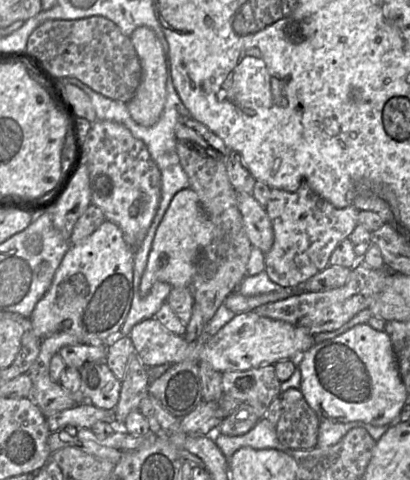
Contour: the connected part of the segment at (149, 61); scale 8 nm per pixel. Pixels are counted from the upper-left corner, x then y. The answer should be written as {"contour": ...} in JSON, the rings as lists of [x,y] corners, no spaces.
{"contour":[[[146,26],[136,28],[130,36],[130,41],[141,64],[141,80],[126,106],[135,123],[150,127],[159,120],[166,102],[166,64],[163,47],[154,31]]]}

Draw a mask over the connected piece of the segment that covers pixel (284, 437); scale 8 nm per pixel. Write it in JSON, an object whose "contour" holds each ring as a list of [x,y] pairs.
{"contour":[[[290,388],[281,395],[282,413],[276,425],[279,441],[290,449],[316,447],[320,419],[300,389]]]}

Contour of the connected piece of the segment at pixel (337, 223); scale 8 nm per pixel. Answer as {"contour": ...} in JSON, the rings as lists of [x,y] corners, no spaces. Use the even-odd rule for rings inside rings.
{"contour":[[[303,183],[295,192],[271,189],[264,208],[274,233],[273,245],[265,254],[264,271],[284,289],[301,286],[329,266],[329,258],[336,246],[348,238],[358,225],[358,209],[336,208]]]}

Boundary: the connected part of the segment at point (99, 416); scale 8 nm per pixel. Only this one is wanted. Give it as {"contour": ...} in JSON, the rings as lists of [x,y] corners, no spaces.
{"contour":[[[83,402],[46,417],[51,432],[65,426],[91,428],[98,421],[113,421],[112,411],[96,407],[92,403]]]}

